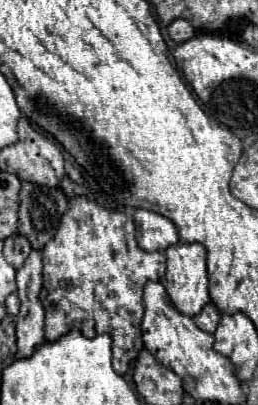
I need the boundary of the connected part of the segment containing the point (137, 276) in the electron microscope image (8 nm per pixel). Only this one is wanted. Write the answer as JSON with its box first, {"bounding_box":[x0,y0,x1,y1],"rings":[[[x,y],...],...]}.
{"bounding_box":[42,196,166,374],"rings":[[[84,196],[72,198],[64,218],[60,220],[58,232],[42,250],[44,260],[44,288],[48,296],[44,300],[46,308],[46,340],[54,342],[64,336],[68,330],[78,328],[84,336],[94,338],[96,334],[112,336],[112,362],[118,374],[124,374],[130,362],[142,350],[142,332],[140,322],[144,316],[142,292],[146,282],[160,282],[166,272],[166,256],[162,252],[144,252],[136,244],[134,238],[134,222],[130,216],[122,212],[112,212],[98,206],[94,200],[86,200]]]}

